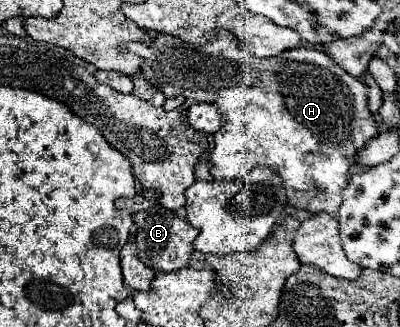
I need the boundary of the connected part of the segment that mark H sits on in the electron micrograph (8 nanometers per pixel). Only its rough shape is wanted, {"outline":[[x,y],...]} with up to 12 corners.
{"outline":[[229,31],[125,43],[165,97],[221,107],[211,177],[271,167],[337,219],[379,133],[323,51],[271,59]]}

